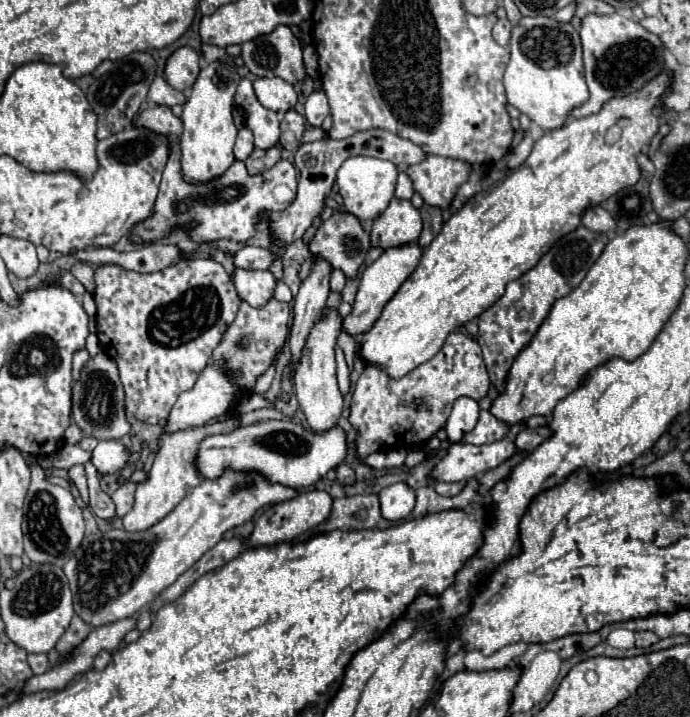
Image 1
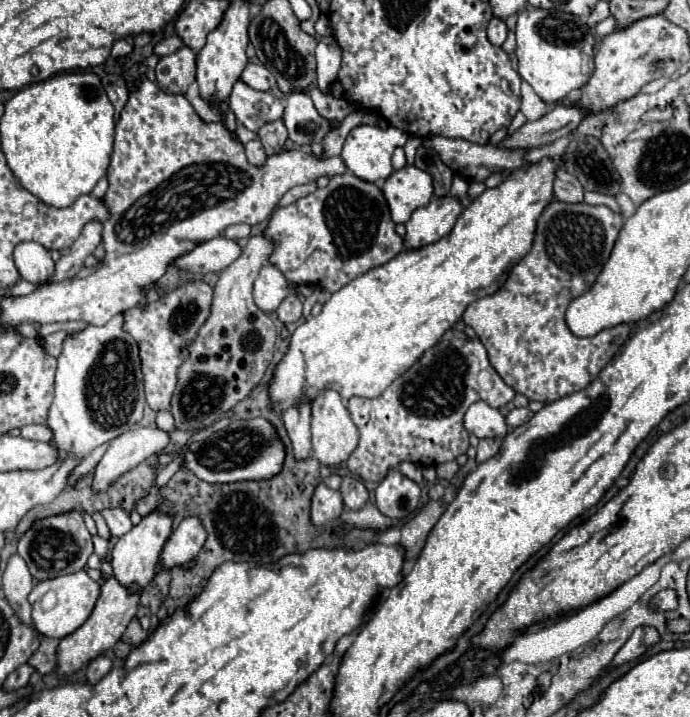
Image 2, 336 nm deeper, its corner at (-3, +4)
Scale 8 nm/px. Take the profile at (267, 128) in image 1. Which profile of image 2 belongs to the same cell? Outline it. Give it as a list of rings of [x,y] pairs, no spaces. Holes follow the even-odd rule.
[[[237,81],[231,97],[229,109],[249,131],[259,131],[261,125],[281,119],[283,103],[267,91],[255,91],[243,81]]]

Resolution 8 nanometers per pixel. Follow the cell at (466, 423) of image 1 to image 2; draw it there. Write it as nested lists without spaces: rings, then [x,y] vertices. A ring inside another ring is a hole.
[[[477,401],[467,409],[467,413],[463,417],[463,425],[469,433],[473,433],[479,439],[507,435],[507,431],[509,431],[503,413],[499,409],[489,407],[483,401]]]

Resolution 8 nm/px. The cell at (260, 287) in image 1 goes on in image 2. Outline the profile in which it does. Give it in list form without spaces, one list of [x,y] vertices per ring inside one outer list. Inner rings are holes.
[[[267,263],[259,277],[255,279],[255,287],[253,287],[253,297],[255,297],[255,305],[265,311],[265,313],[273,313],[279,303],[287,297],[289,293],[289,285],[285,275],[271,263]]]

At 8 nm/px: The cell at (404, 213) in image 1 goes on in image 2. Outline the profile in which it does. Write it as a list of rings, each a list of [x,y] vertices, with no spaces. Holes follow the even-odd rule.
[[[403,167],[385,179],[383,195],[387,199],[393,223],[407,223],[411,213],[427,205],[433,197],[431,175],[417,167]]]

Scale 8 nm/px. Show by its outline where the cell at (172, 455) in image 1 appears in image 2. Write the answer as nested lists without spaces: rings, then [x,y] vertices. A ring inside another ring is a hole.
[[[155,509],[149,515],[145,515],[139,525],[135,525],[129,533],[119,537],[119,541],[115,543],[115,547],[111,551],[113,575],[123,585],[127,585],[131,591],[145,589],[155,575],[155,565],[157,565],[159,553],[161,553],[165,541],[169,539],[171,529],[173,529],[173,513],[163,513],[161,509]]]

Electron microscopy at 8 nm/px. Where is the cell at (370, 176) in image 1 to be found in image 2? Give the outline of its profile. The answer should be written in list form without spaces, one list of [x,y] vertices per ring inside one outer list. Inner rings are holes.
[[[359,125],[347,135],[343,151],[341,151],[341,159],[355,177],[369,181],[369,183],[377,183],[379,179],[387,179],[391,175],[391,171],[393,171],[391,155],[395,151],[395,147],[405,145],[407,139],[409,139],[409,135],[405,135],[403,131],[399,131],[395,127],[379,129],[379,127],[371,127],[371,125]]]

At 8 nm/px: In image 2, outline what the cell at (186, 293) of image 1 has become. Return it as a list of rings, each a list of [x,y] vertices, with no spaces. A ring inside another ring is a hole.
[[[187,281],[181,287],[167,291],[159,297],[159,301],[143,307],[131,307],[123,311],[123,329],[135,339],[141,357],[143,383],[145,383],[145,399],[153,411],[169,409],[171,395],[175,393],[177,371],[187,359],[187,347],[195,341],[199,327],[211,315],[213,287],[205,281]]]

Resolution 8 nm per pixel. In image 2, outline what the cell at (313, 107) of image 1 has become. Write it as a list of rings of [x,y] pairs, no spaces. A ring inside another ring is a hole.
[[[321,37],[315,49],[317,59],[317,87],[321,93],[329,93],[331,83],[337,79],[337,71],[341,65],[341,47],[333,37]]]

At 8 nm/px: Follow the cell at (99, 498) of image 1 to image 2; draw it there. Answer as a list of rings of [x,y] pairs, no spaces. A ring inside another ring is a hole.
[[[121,507],[103,509],[101,515],[105,517],[105,521],[107,521],[109,529],[111,529],[111,535],[115,535],[115,537],[125,535],[125,533],[131,531],[131,527],[133,527],[133,523],[131,523],[131,519],[129,519],[129,513],[127,513],[125,509],[121,509]]]

